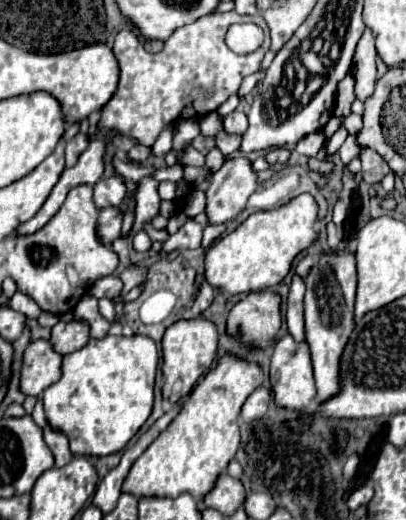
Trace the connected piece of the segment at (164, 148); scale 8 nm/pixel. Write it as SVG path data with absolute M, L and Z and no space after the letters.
M167 126L167 130L161 132L157 142L153 144L153 154L155 156L165 156L172 149L174 126Z

